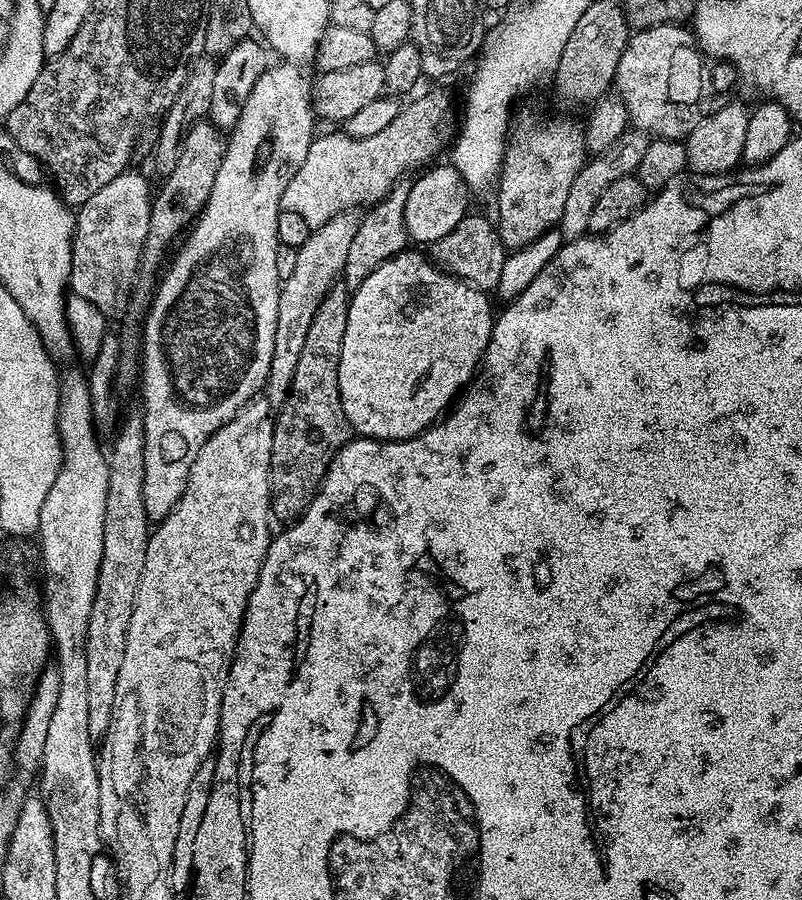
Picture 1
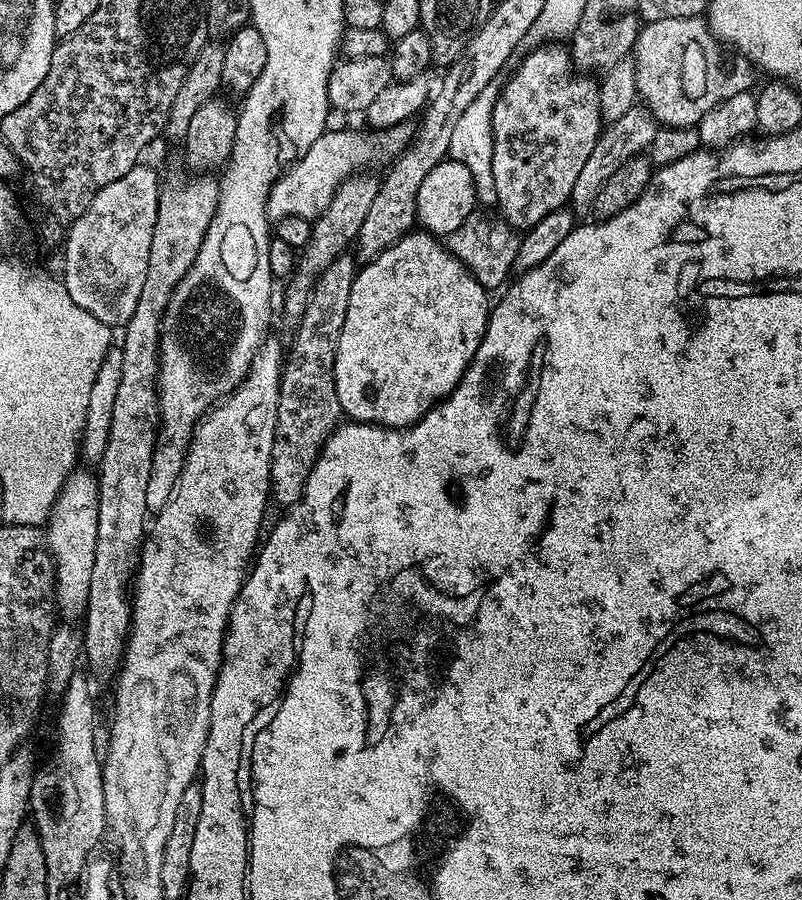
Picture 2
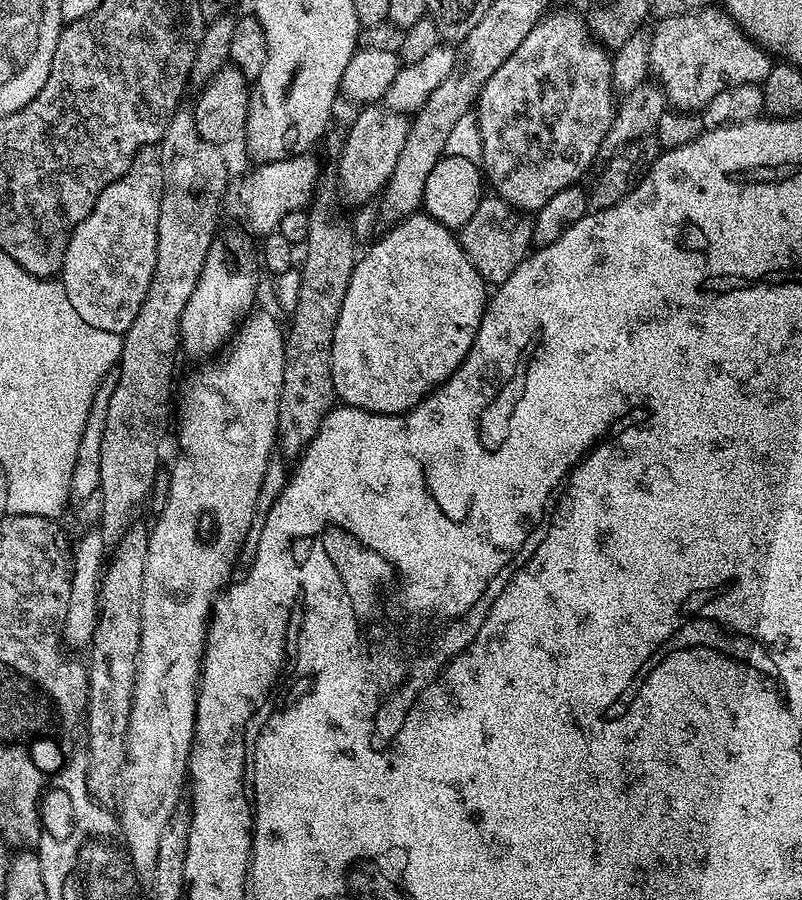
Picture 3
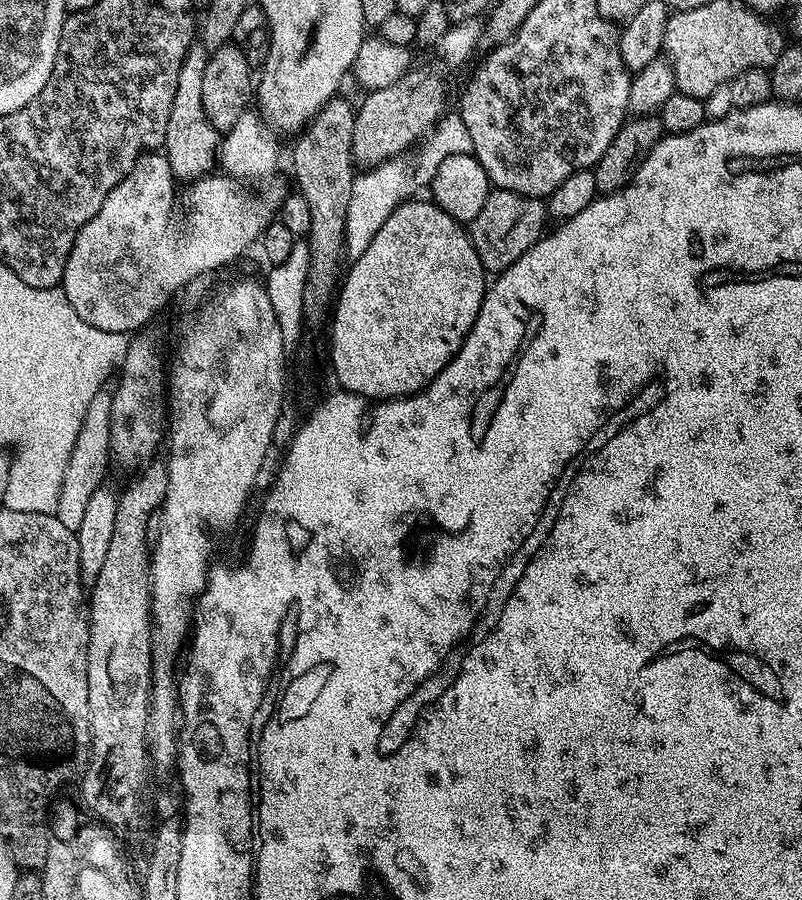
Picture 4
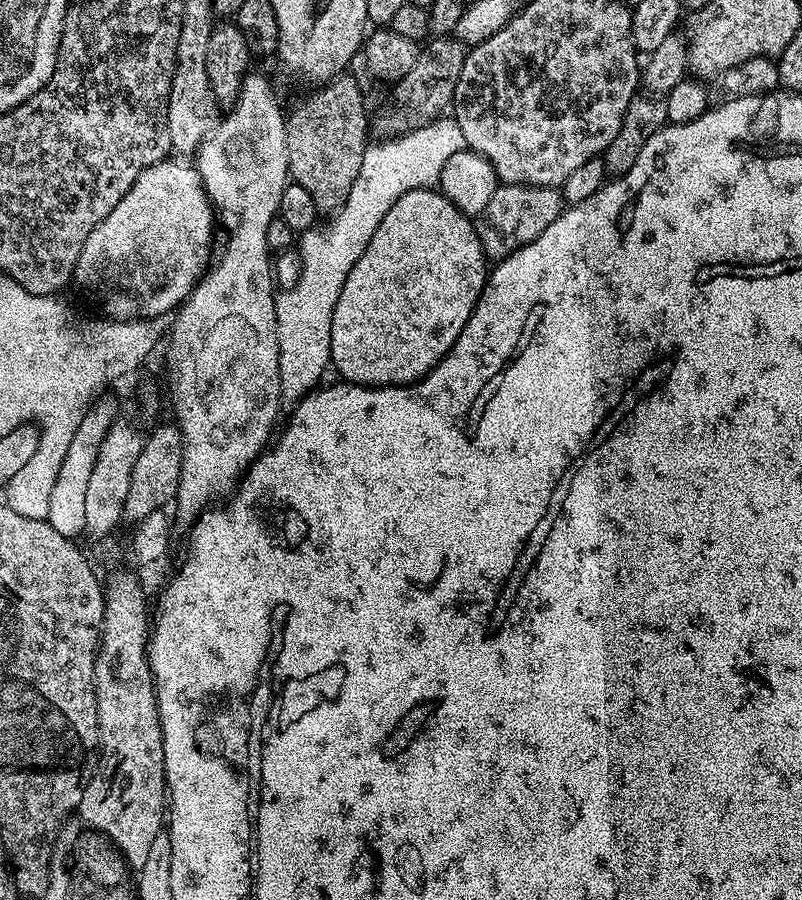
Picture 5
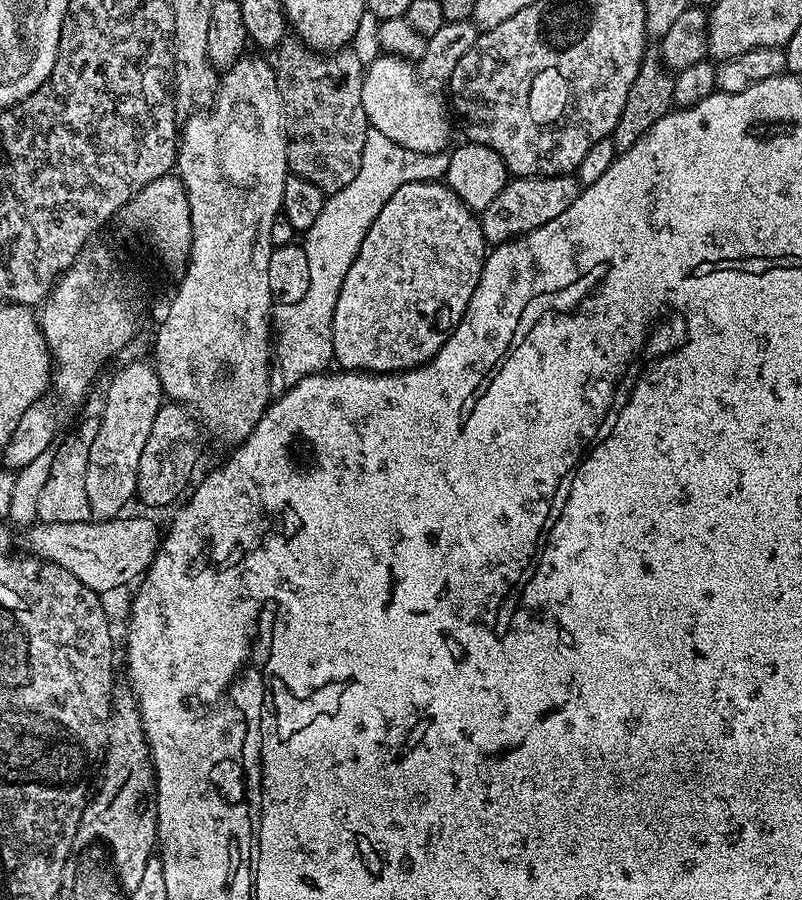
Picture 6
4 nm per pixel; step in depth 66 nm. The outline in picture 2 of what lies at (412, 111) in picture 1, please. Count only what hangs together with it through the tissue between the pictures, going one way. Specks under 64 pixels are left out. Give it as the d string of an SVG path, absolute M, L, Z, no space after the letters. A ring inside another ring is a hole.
M411 123L399 124L393 128L385 128L375 134L364 132L332 132L325 130L302 154L302 158L284 169L284 175L274 182L268 195L268 219L275 222L283 216L297 216L316 221L330 206L340 183L348 176L359 173L367 164L372 164L376 156L385 162L391 162L412 143L414 128ZM372 135L372 136L367 136Z

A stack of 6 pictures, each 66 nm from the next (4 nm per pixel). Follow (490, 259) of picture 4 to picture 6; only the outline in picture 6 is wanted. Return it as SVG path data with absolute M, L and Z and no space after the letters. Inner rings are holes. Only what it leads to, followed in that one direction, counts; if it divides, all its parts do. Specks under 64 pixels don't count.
M572 174L559 176L517 176L509 179L503 190L486 206L484 212L479 213L480 229L485 241L489 245L504 244L508 240L515 240L517 236L524 236L530 230L538 230L538 226L546 226L546 222L554 222L570 202L578 198L581 183Z

